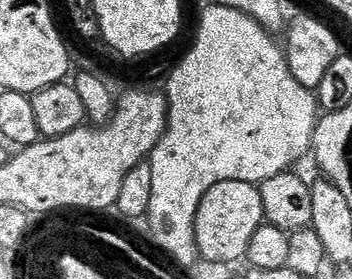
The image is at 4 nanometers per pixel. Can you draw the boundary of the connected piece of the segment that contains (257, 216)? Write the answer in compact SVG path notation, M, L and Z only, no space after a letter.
M243 181L216 183L216 187L200 199L200 207L196 211L194 238L199 258L211 260L212 263L229 263L245 258L252 235L256 235L265 221L264 199L258 185Z

